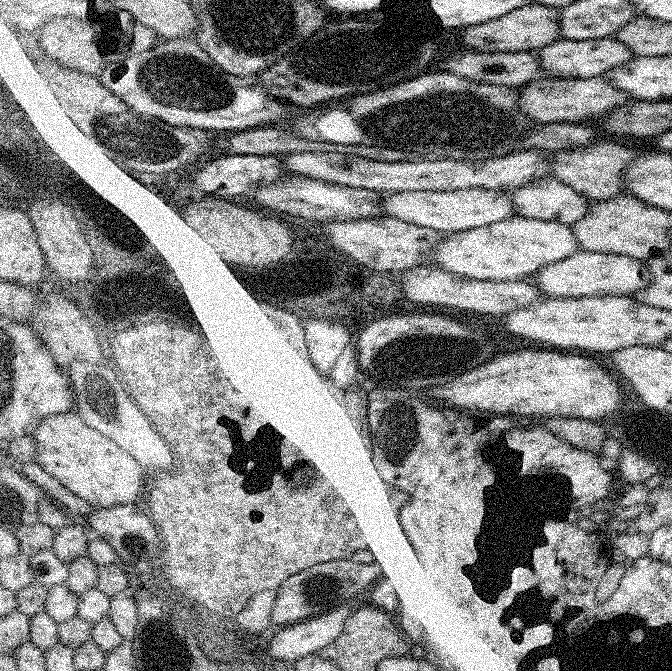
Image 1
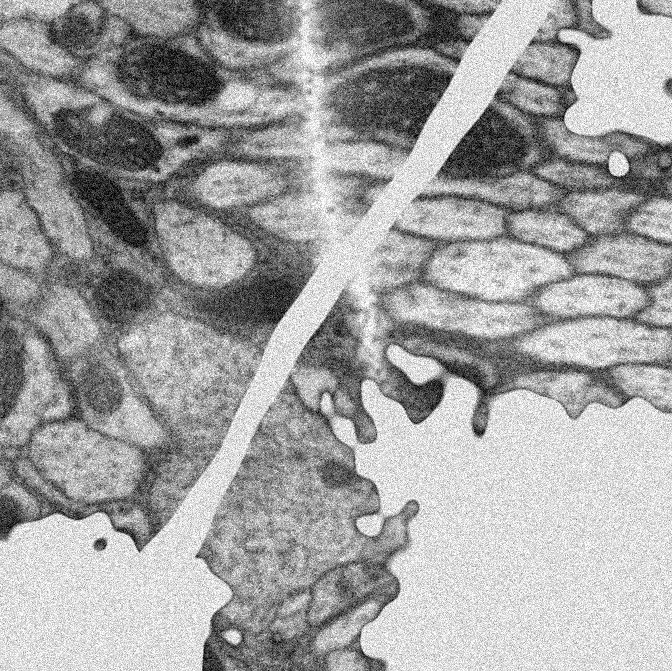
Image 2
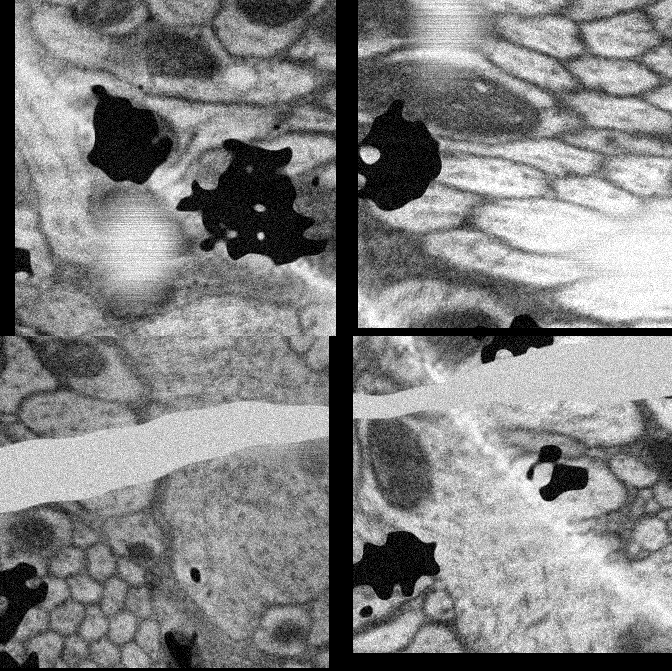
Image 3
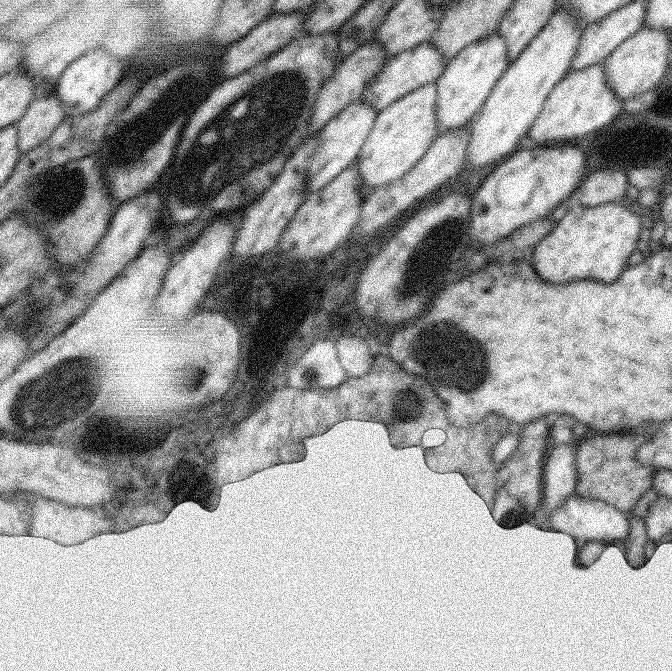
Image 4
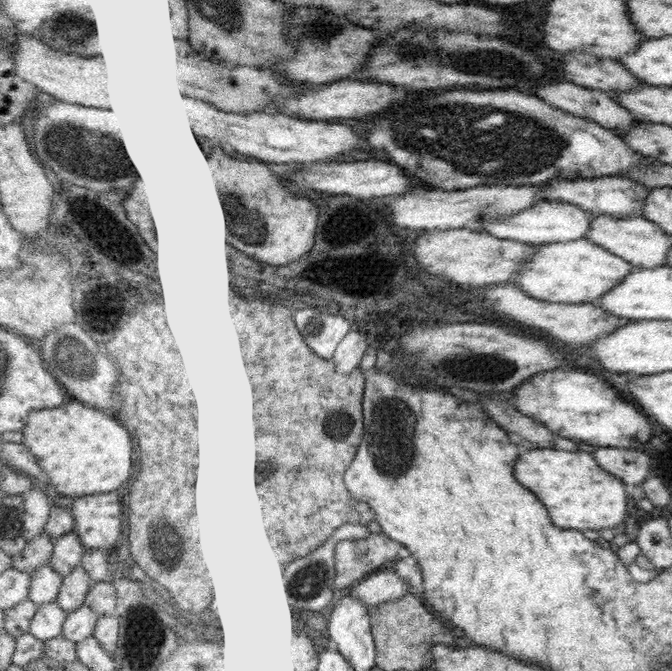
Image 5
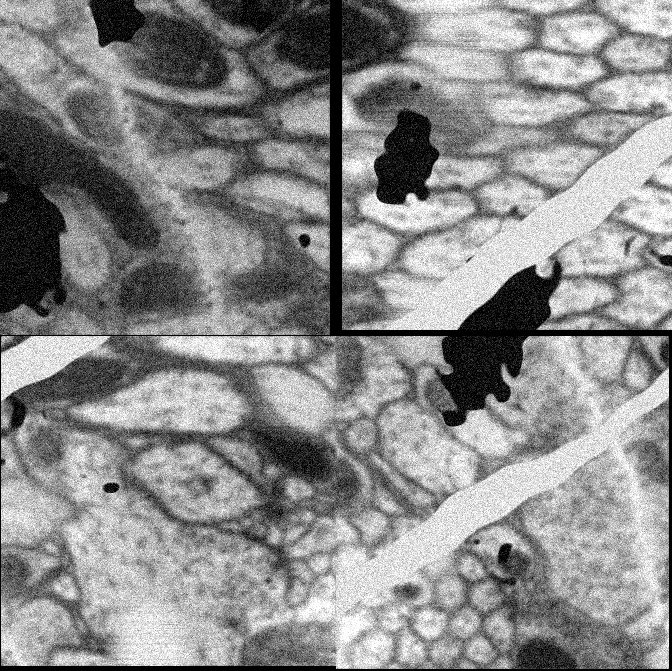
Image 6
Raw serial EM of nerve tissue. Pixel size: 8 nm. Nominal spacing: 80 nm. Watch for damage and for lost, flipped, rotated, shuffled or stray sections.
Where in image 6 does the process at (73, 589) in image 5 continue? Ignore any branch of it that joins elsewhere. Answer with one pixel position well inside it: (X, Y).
(453, 591)

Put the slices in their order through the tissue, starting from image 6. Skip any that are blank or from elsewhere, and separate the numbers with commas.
6, 1, 2, 3, 4, 5

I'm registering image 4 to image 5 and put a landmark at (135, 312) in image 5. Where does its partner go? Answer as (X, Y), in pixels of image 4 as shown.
(212, 462)

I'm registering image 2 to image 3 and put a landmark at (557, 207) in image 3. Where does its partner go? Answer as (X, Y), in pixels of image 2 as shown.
(527, 250)

